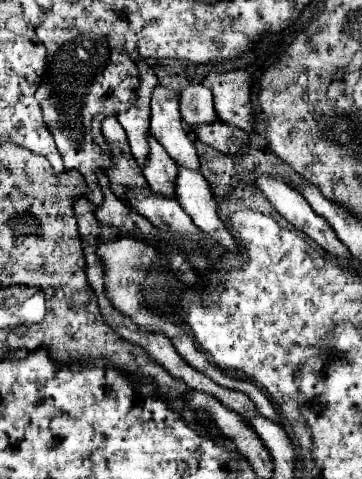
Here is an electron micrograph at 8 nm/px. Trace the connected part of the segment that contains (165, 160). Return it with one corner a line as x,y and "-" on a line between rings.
150,136
150,154
148,154
148,160
142,172
154,192
158,192
160,196
176,198
174,192
176,192
178,166
152,136

